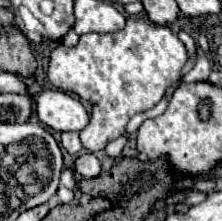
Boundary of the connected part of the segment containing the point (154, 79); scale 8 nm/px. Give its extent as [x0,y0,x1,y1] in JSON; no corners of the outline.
[47,17,187,147]

